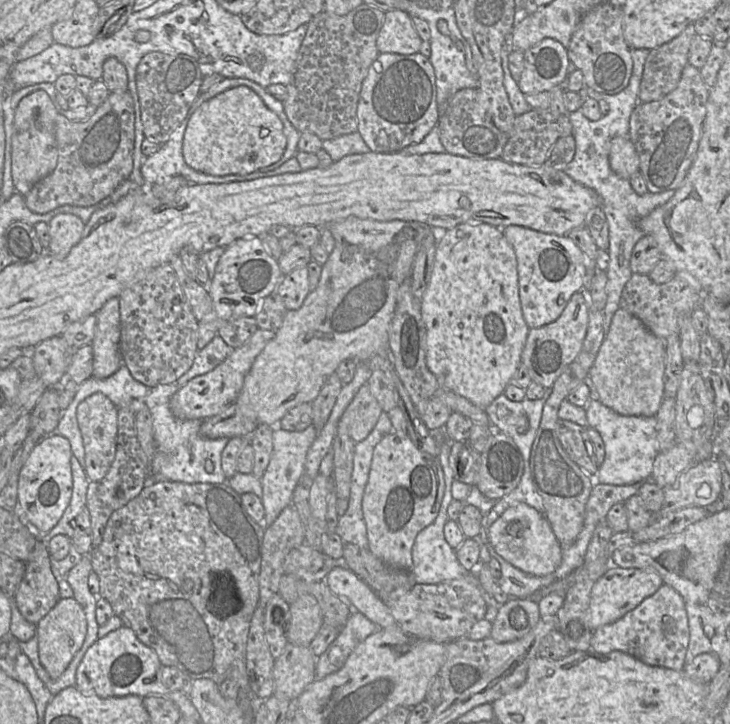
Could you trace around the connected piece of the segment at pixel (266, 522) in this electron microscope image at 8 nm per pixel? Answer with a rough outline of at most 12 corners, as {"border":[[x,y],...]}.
{"border":[[273,428],[273,451],[260,479],[271,525],[292,504],[303,480],[307,452],[316,438]]}

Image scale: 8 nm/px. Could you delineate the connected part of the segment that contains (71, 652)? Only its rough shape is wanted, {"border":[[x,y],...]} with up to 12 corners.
{"border":[[74,598],[37,623],[38,656],[59,678],[82,647],[87,620]]}

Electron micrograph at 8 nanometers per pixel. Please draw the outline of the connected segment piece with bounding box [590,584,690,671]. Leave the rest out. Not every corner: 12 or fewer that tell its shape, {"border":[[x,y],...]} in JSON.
{"border":[[663,584],[590,649],[683,670],[685,600]]}

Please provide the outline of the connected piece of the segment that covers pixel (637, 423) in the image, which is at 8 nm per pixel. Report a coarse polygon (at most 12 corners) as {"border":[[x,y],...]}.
{"border":[[593,398],[583,408],[605,445],[594,483],[651,479],[656,416],[623,416]]}

